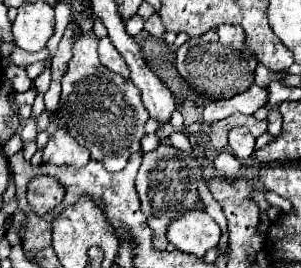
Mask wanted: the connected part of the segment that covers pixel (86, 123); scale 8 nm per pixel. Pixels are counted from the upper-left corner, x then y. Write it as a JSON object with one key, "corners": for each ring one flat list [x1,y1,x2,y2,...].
{"corners":[[93,31,75,33,73,57,63,75,63,93,59,115,71,137,91,151,93,159,105,163,105,169,119,171,125,167,129,155,139,151,139,141,145,135,143,125,149,119,147,109,141,103,141,93,131,81,111,73,97,57,99,39]]}

